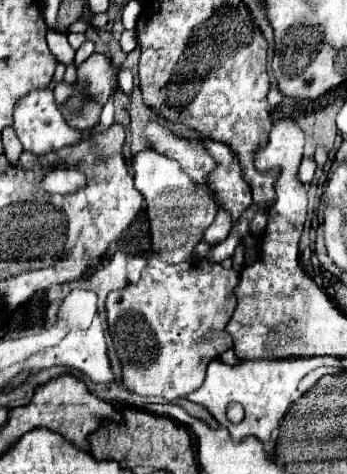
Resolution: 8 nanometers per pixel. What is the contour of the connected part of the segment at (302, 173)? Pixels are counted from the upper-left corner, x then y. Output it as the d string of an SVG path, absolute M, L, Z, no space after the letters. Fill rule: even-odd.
M303 159L303 161L301 161L301 167L299 167L299 179L301 179L305 185L309 185L311 179L313 179L313 175L315 175L315 169L317 169L315 159Z

